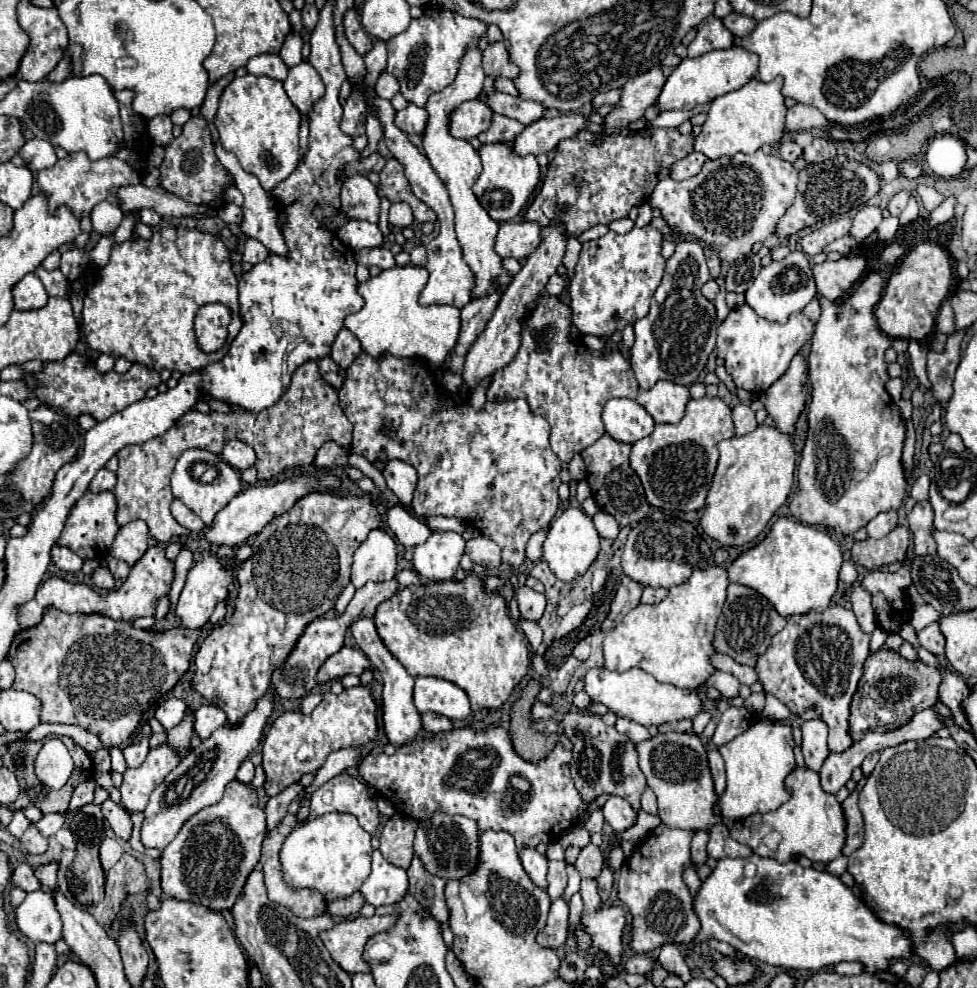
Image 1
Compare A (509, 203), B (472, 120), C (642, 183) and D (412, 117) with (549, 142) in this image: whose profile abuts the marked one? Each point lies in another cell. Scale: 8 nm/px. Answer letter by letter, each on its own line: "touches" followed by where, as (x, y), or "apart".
A: touches (520, 155)
B: apart
C: touches (567, 137)
D: apart

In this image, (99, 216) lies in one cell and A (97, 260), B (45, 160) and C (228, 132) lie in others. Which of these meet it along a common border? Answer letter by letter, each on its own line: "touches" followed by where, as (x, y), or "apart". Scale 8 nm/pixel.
A: touches (104, 235)
B: apart
C: apart

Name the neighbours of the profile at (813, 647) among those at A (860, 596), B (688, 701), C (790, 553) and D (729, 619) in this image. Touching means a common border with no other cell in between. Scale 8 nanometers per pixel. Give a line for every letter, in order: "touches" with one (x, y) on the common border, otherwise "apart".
A: touches (858, 623)
B: apart
C: touches (810, 610)
D: touches (771, 641)

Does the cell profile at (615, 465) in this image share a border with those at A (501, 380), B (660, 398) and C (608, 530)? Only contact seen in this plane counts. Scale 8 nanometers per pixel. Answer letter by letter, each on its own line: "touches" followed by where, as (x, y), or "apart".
A: touches (593, 443)
B: apart
C: touches (612, 517)

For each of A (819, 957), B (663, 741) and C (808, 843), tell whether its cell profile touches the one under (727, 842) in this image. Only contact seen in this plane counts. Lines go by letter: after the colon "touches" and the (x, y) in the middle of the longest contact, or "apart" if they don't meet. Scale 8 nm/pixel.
A: touches (735, 857)
B: touches (715, 823)
C: touches (740, 842)

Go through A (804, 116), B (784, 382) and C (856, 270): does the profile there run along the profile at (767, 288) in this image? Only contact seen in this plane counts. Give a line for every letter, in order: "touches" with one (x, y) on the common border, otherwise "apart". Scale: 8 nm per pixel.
A: apart
B: apart
C: touches (814, 279)

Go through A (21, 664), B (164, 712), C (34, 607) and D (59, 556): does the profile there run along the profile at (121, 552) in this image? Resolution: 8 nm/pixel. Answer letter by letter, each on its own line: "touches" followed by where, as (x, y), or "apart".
A: apart
B: apart
C: touches (139, 559)
D: apart

